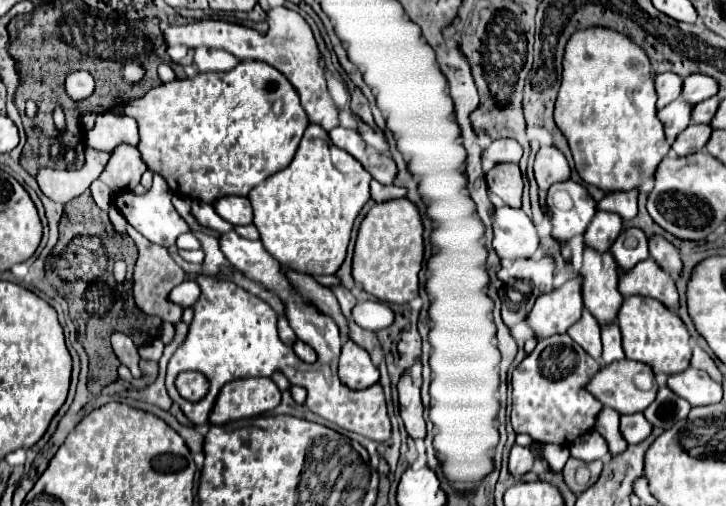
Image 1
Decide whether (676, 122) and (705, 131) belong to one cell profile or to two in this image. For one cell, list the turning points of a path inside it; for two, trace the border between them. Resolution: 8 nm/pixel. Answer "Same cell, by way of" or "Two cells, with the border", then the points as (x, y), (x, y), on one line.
Two cells, with the border (671, 145), (675, 141), (675, 138), (677, 138), (679, 134), (682, 134), (692, 123)

